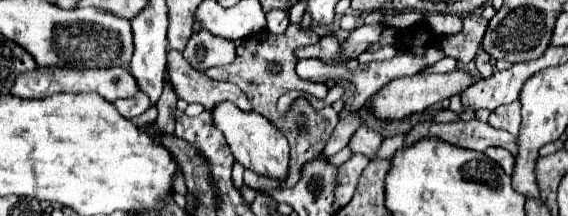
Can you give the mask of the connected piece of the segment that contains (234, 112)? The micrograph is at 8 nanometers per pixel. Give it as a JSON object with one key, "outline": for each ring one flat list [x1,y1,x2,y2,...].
{"outline":[[222,102,220,106,216,106,212,110,212,116,214,116,216,128,226,136,226,142,228,142,236,162,240,162,244,168,250,168,258,174,266,174,266,176,274,176,274,178,286,176,290,146,288,146,288,140,284,138,284,134,274,124,264,120,264,116,260,116,258,112,240,110,232,102]]}

